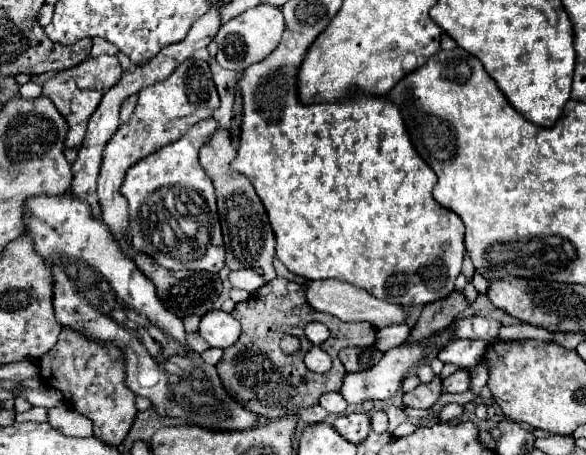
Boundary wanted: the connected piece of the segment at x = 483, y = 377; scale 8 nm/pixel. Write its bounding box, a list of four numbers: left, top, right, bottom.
[471,362,489,394]

